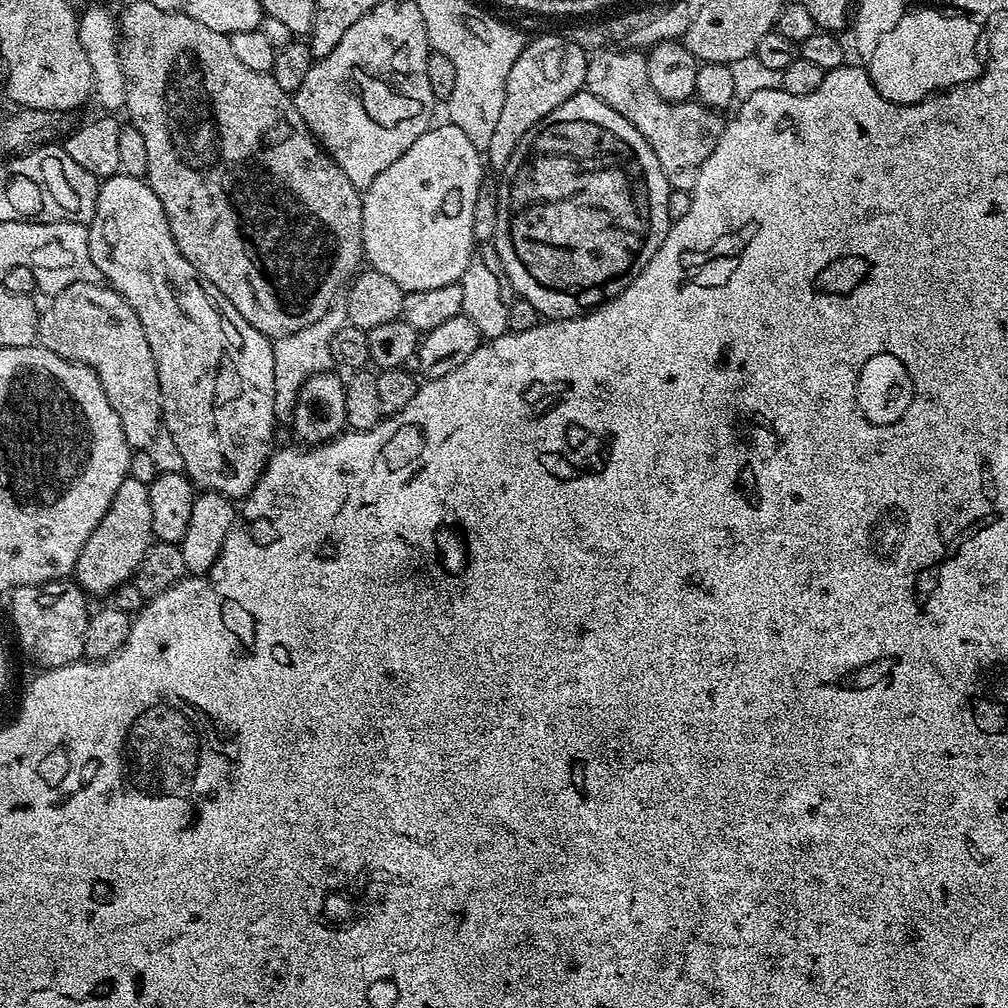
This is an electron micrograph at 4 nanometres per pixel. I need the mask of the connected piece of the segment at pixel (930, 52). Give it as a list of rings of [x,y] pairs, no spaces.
[[[916,8],[906,12],[898,25],[880,36],[866,70],[872,85],[888,101],[919,104],[935,92],[968,84],[981,75],[984,58],[977,53],[979,23],[964,14],[946,14]]]

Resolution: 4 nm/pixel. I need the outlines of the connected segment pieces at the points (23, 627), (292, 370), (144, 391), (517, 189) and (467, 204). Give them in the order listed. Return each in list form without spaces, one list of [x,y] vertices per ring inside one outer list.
[[[65,578],[51,580],[45,584],[31,584],[13,588],[12,596],[12,624],[16,627],[16,636],[20,644],[40,663],[41,669],[57,668],[63,664],[73,664],[75,660],[84,656],[84,639],[86,638],[86,626],[90,615],[89,597],[75,579]]]
[[[333,306],[326,310],[326,314],[322,314],[322,318],[310,322],[310,326],[298,330],[294,334],[281,336],[273,343],[277,417],[287,417],[296,407],[296,397],[300,395],[301,388],[311,376],[317,376],[320,372],[327,372],[333,367],[331,339],[345,324],[346,317],[343,307]]]
[[[79,280],[76,284],[66,286],[66,290],[55,293],[49,300],[52,301],[49,302],[48,309],[45,312],[43,309],[38,316],[39,343],[64,360],[75,360],[76,363],[92,369],[102,382],[106,398],[110,398],[110,406],[114,406],[122,422],[128,447],[133,450],[148,449],[153,438],[162,431],[162,413],[158,370],[154,354],[150,350],[150,342],[146,342],[146,330],[142,330],[142,322],[138,322],[138,314],[115,288],[100,282]]]
[[[581,90],[575,96],[570,97],[566,102],[562,102],[562,106],[558,106],[558,110],[554,110],[550,114],[546,114],[546,118],[542,118],[542,122],[538,122],[525,136],[518,142],[518,146],[514,150],[514,154],[510,154],[510,162],[506,162],[506,166],[502,169],[498,176],[498,187],[500,189],[500,197],[498,198],[498,226],[496,227],[496,235],[494,243],[498,250],[498,258],[502,258],[502,266],[508,275],[508,282],[512,285],[512,291],[517,297],[526,302],[530,302],[530,306],[534,306],[534,310],[538,310],[541,317],[548,320],[569,320],[575,316],[582,316],[585,312],[597,308],[605,300],[611,300],[626,286],[630,286],[630,282],[641,272],[646,266],[646,262],[650,262],[650,258],[654,258],[654,254],[658,250],[658,246],[662,246],[662,242],[666,238],[670,227],[670,219],[667,212],[667,202],[669,194],[668,179],[662,170],[662,166],[658,162],[658,158],[654,154],[654,150],[650,150],[650,146],[646,142],[646,138],[642,138],[642,134],[638,134],[638,130],[630,122],[626,122],[626,118],[622,118],[622,114],[618,114],[610,106],[606,106],[606,102],[602,102],[598,97],[592,96],[586,90]]]
[[[451,122],[443,123],[437,123],[427,132],[423,132],[414,142],[414,146],[410,146],[410,150],[406,150],[406,154],[402,154],[402,158],[398,158],[398,162],[390,162],[390,166],[386,166],[386,170],[382,170],[382,174],[378,174],[378,178],[374,178],[372,185],[363,189],[362,192],[364,202],[362,206],[362,238],[364,239],[364,254],[367,263],[372,263],[369,265],[375,271],[386,274],[386,278],[398,282],[398,286],[403,288],[405,292],[434,290],[437,286],[450,286],[459,282],[474,251],[474,241],[476,240],[474,234],[474,201],[478,199],[478,190],[486,179],[486,164],[482,159],[481,149],[476,148],[474,142],[470,142],[470,138],[466,138],[466,134],[462,134],[458,125]]]

